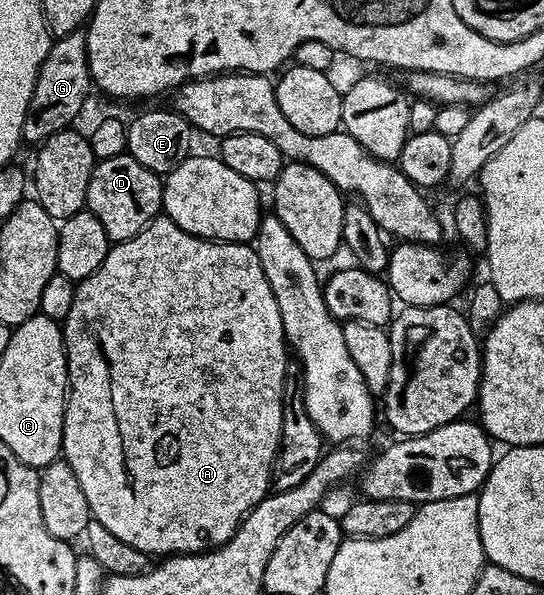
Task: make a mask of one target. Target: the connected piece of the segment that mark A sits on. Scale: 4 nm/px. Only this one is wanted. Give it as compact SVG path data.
M160 216L160 217L158 217L158 218L155 218L155 219L154 219L154 220L153 220L153 221L151 221L151 222L150 222L150 224L148 224L148 226L147 226L147 227L145 227L145 229L144 229L144 230L142 230L142 231L141 231L141 233L139 233L139 234L138 234L138 235L137 235L137 236L133 236L133 237L132 237L132 238L130 238L130 239L129 239L129 240L125 240L125 241L124 241L124 242L117 242L117 243L114 243L114 245L112 245L112 247L111 247L111 249L110 249L110 250L108 250L108 251L107 251L107 255L106 255L106 256L105 256L105 260L104 260L104 261L103 261L103 262L102 262L102 263L101 263L101 264L100 264L100 266L99 266L99 267L98 267L98 268L97 268L97 272L93 272L93 273L92 273L92 274L90 274L90 275L89 275L89 276L88 276L88 277L87 277L87 278L84 278L84 279L83 279L83 281L82 281L82 282L80 282L80 283L78 283L78 285L76 285L76 287L75 287L75 295L74 295L74 296L73 296L73 308L69 308L69 316L68 316L68 317L67 317L67 319L65 319L65 320L64 320L64 321L63 321L63 322L62 322L62 324L61 324L61 325L62 325L62 327L63 327L63 343L64 343L64 344L65 344L65 352L66 352L66 353L67 353L67 384L68 384L68 387L69 387L69 389L68 389L68 392L67 392L67 407L66 407L66 408L65 408L65 416L64 416L64 417L63 417L63 448L62 448L62 451L61 451L61 458L62 458L62 461L65 461L65 462L67 462L67 463L68 463L68 464L69 464L69 468L73 468L73 476L77 476L77 480L81 480L81 492L85 492L85 500L89 500L89 508L90 508L90 509L91 509L91 517L92 517L92 519L94 519L94 521L97 521L97 522L100 522L100 523L101 523L101 524L105 524L105 528L109 528L109 532L113 532L113 536L117 536L117 537L119 537L119 538L120 538L120 540L125 540L125 544L133 544L133 548L137 548L137 549L138 549L138 550L140 550L140 551L141 551L141 552L145 552L145 553L146 553L146 554L147 554L147 555L148 555L148 556L155 556L155 554L159 554L159 555L158 555L158 556L174 556L174 555L177 555L177 554L202 554L202 553L203 553L203 551L205 551L205 550L213 550L213 549L215 549L215 547L217 547L217 546L224 546L224 545L225 545L225 543L226 543L226 542L228 542L228 540L229 540L229 539L230 539L230 538L231 538L231 537L233 537L233 536L234 536L234 534L236 534L236 532L238 532L238 530L239 530L239 523L240 523L240 522L242 522L242 521L243 521L243 519L244 519L244 517L245 517L245 515L246 515L246 513L247 513L247 511L248 511L248 510L251 510L251 509L253 509L253 508L254 508L254 506L256 506L256 504L258 504L258 502L260 502L260 500L261 500L261 499L262 499L262 498L265 498L265 497L267 497L267 495L268 495L268 493L269 493L269 491L270 491L270 490L271 490L271 489L272 489L272 486L273 486L273 467L274 467L274 466L275 466L275 465L276 465L276 462L277 462L277 455L278 455L278 453L279 453L279 441L280 441L280 440L281 440L281 412L282 412L282 411L283 411L283 385L284 385L284 384L285 384L285 380L286 380L286 379L287 379L287 376L288 376L288 373L289 373L289 367L287 367L287 354L288 354L288 358L289 358L289 347L288 347L288 345L287 345L287 343L286 343L286 341L285 341L285 339L284 339L284 336L283 336L283 325L282 325L282 324L281 324L281 312L280 312L280 311L279 311L279 309L278 309L278 308L277 308L277 300L276 300L276 299L275 299L275 297L274 297L274 296L273 296L273 288L269 288L269 280L265 280L265 272L261 272L261 260L257 260L257 252L256 252L256 251L255 251L255 248L254 248L254 245L251 245L251 244L248 244L248 243L245 243L245 242L216 242L216 241L214 241L214 240L212 240L212 239L209 239L209 238L199 238L199 237L197 237L197 236L196 236L196 234L190 234L190 233L189 233L189 232L185 232L185 231L184 231L184 230L182 230L182 228L181 228L181 227L179 227L179 226L178 226L178 224L176 224L176 223L175 223L175 221L173 221L173 219L172 219L172 218L169 218L169 217L166 217L166 216Z

